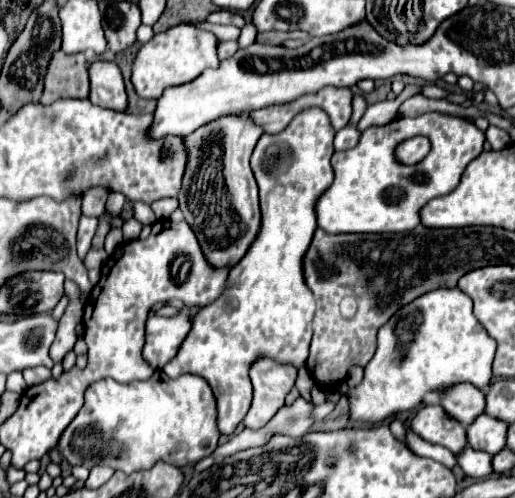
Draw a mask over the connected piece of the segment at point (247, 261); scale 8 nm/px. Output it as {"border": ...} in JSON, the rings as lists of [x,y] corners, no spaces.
{"border":[[[320,108],[300,112],[290,122],[290,126],[276,136],[262,134],[252,154],[252,170],[260,188],[262,210],[262,224],[258,236],[244,254],[244,258],[232,268],[228,294],[204,306],[196,314],[184,346],[180,346],[176,358],[164,368],[164,372],[170,378],[178,378],[182,374],[196,374],[208,382],[218,404],[218,430],[224,436],[232,436],[250,410],[253,387],[249,378],[249,368],[258,356],[276,358],[278,362],[290,362],[296,368],[306,366],[310,338],[313,335],[312,322],[316,301],[312,290],[304,282],[304,256],[310,248],[316,230],[316,202],[332,186],[334,178],[330,166],[330,158],[334,154],[332,140],[334,130],[328,122],[328,114],[324,114],[324,110]]]}

